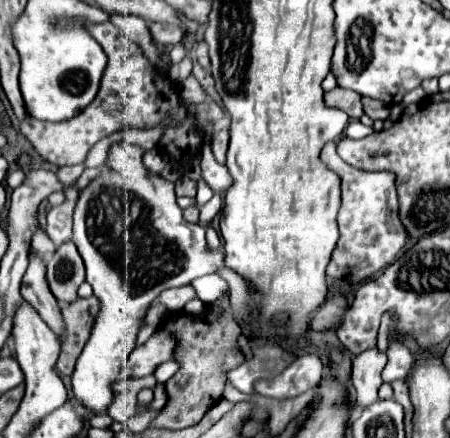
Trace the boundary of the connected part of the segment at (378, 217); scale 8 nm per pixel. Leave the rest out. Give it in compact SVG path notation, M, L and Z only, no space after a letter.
M330 142L324 146L320 154L322 162L340 176L342 180L342 208L350 208L356 212L348 212L348 226L354 228L350 234L342 236L332 252L332 260L328 264L326 274L332 278L344 278L350 282L362 282L388 264L392 264L398 252L404 248L408 240L408 232L398 218L398 192L396 192L396 176L392 172L364 172L352 168L336 154L336 144Z

